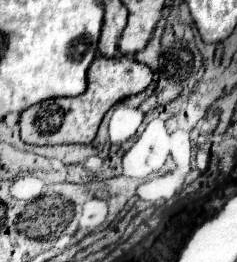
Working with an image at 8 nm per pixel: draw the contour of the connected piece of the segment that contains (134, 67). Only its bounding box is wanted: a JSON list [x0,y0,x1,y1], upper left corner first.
[20,55,152,145]

